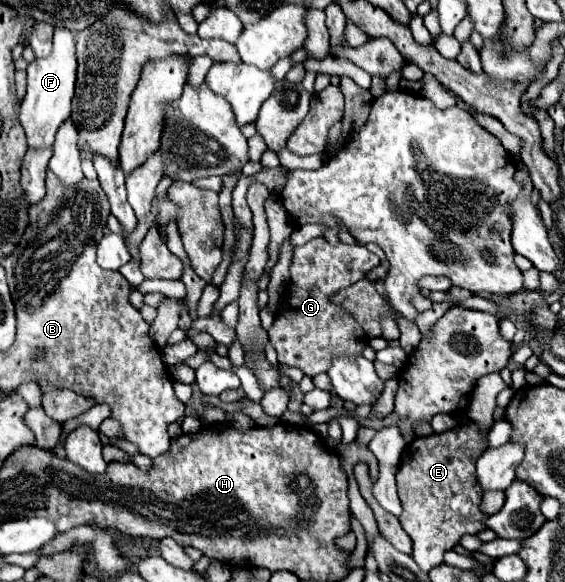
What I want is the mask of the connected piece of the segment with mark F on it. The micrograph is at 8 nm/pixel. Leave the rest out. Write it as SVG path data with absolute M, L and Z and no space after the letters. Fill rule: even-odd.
M54 30L54 48L46 58L36 58L28 64L28 90L20 108L20 124L26 130L28 146L42 148L54 142L56 130L70 118L70 102L74 96L76 84L76 40L70 30Z

